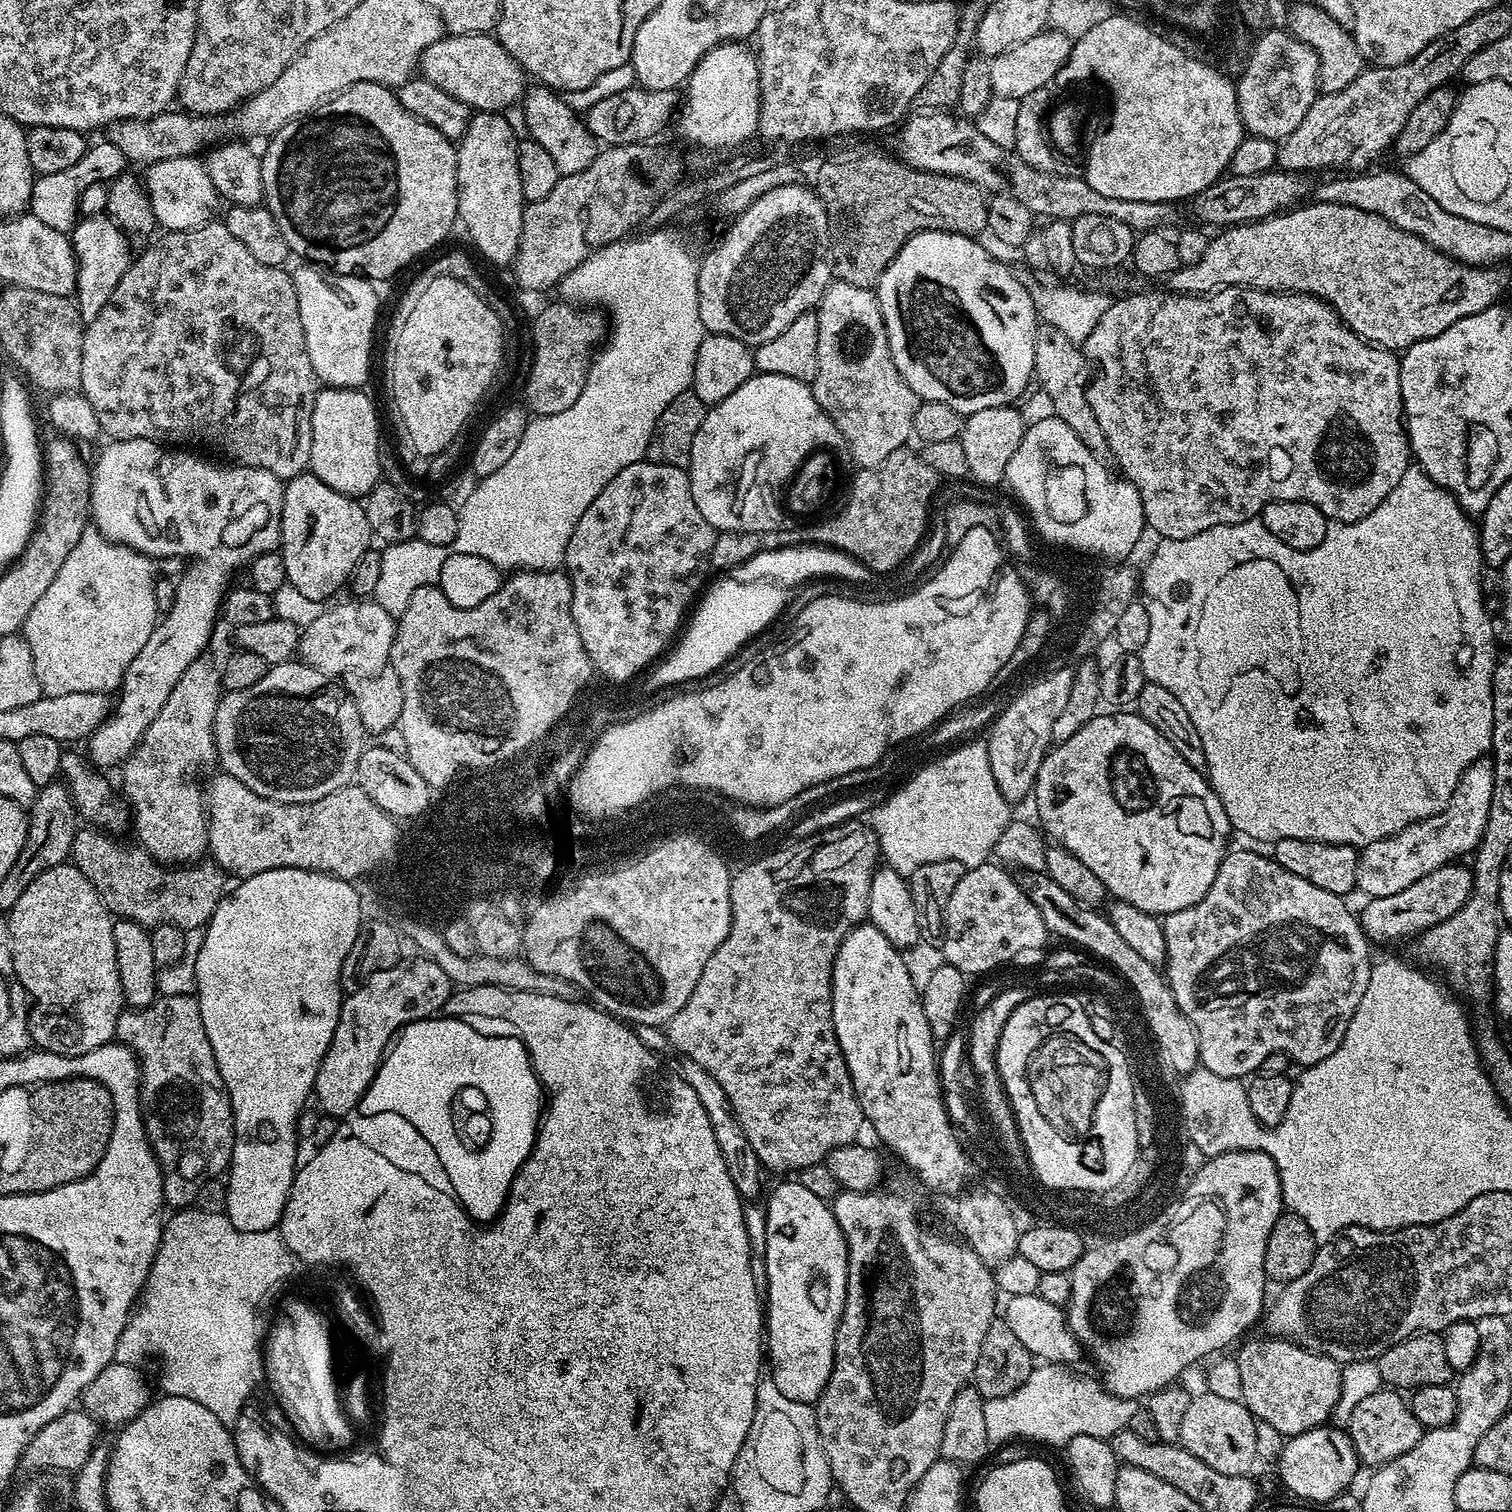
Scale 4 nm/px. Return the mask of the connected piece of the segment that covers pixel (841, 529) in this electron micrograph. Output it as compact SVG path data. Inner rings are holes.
M905 446L894 450L886 462L882 462L876 468L861 468L853 475L851 485L848 490L848 499L843 501L841 512L836 512L833 516L828 516L825 520L820 520L817 524L804 522L799 525L800 536L804 536L804 544L818 544L825 548L837 548L843 552L845 557L857 560L860 564L865 564L872 572L892 572L896 567L907 565L909 557L919 546L920 541L926 535L929 527L928 507L932 504L932 495L939 490L942 485L942 477L926 462L922 462L919 451Z

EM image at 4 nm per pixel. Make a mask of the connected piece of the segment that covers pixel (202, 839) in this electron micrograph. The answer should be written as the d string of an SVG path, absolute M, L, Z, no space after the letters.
M208 659L186 666L186 674L178 678L158 718L150 722L140 745L122 765L123 795L130 805L134 828L136 824L135 839L159 864L191 866L203 861L208 852L206 792L196 785L196 775L200 768L218 760L212 727L222 695L220 668Z

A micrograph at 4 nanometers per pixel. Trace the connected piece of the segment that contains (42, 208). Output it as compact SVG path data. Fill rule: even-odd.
M106 138L101 144L89 143L86 154L82 154L79 162L74 162L67 170L57 170L55 174L39 174L32 181L32 194L28 208L38 222L50 226L53 230L68 234L75 228L77 220L81 219L80 199L88 187L95 184L108 184L121 179L125 175L124 167L129 167L129 160L124 157L118 146L111 144Z

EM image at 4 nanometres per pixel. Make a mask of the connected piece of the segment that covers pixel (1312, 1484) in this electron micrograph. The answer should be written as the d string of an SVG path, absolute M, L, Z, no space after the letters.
M1321 1426L1287 1437L1278 1467L1281 1482L1296 1495L1293 1497L1297 1501L1321 1504L1336 1496L1345 1495L1351 1489L1348 1487L1351 1486L1356 1471L1361 1471L1362 1465L1347 1431Z

